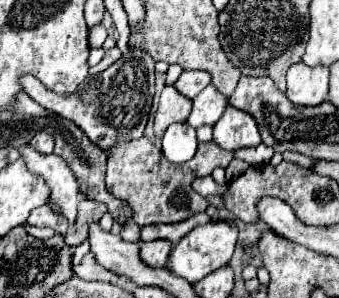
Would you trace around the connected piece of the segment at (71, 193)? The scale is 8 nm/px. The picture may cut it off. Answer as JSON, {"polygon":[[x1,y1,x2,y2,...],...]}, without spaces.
{"polygon":[[25,145,19,149,29,171,35,171,35,175,45,177,45,181,51,187,51,199,61,207,63,215,69,219,69,223,75,223,77,217,77,181,73,179,73,173,69,167,65,167,65,161,57,155,37,155,31,145]]}

